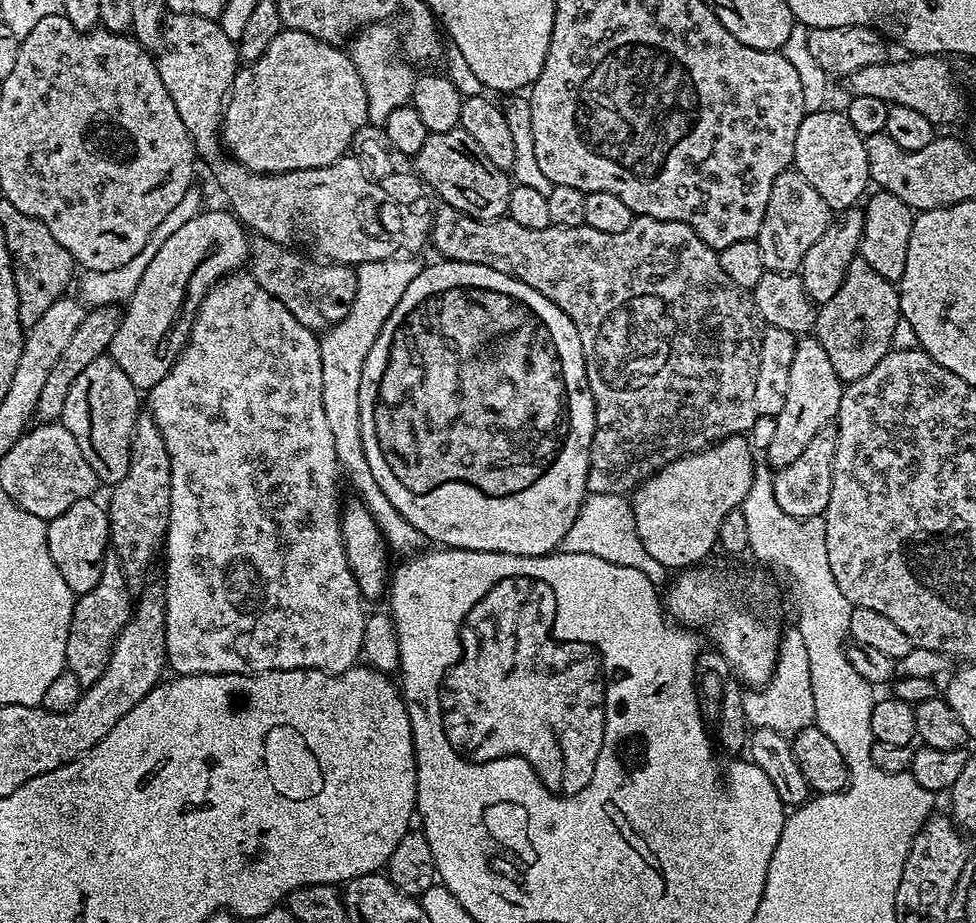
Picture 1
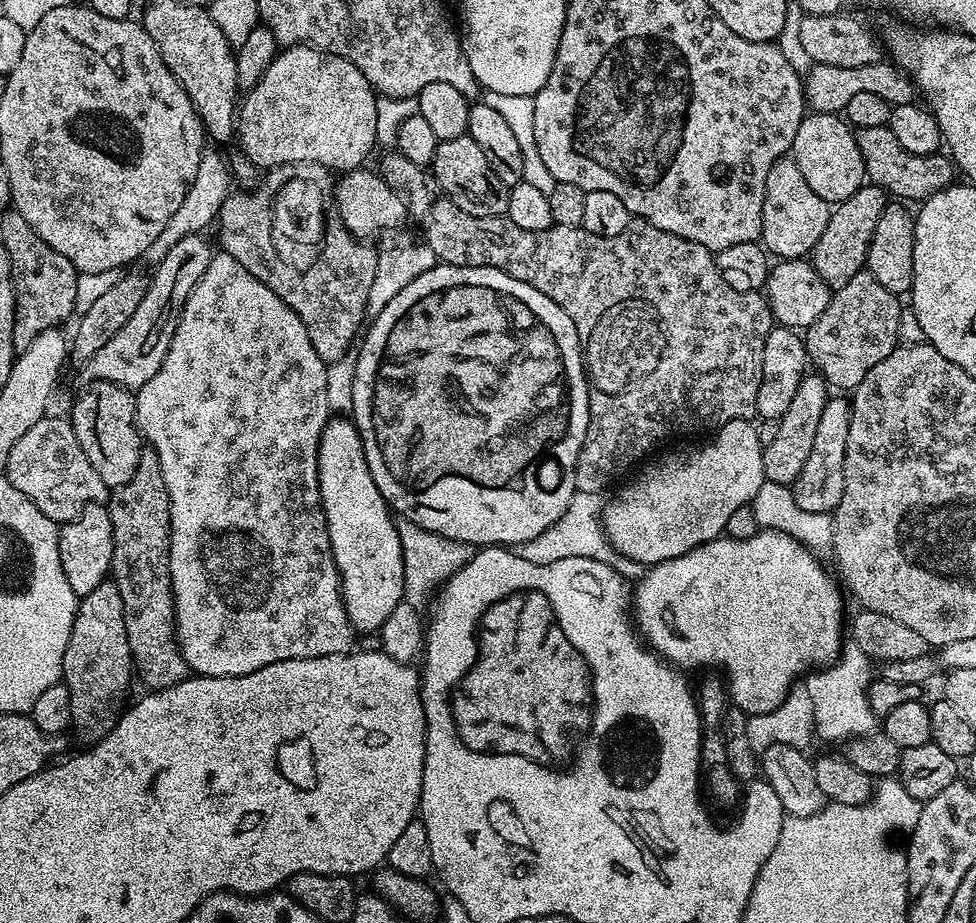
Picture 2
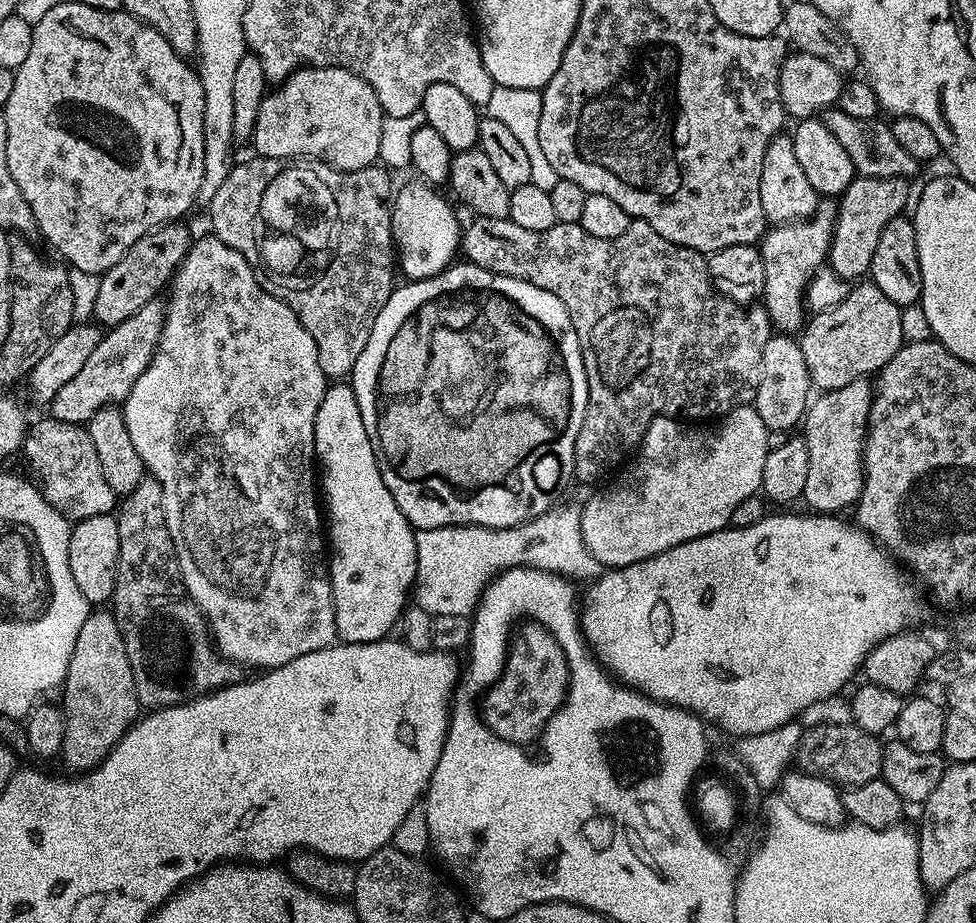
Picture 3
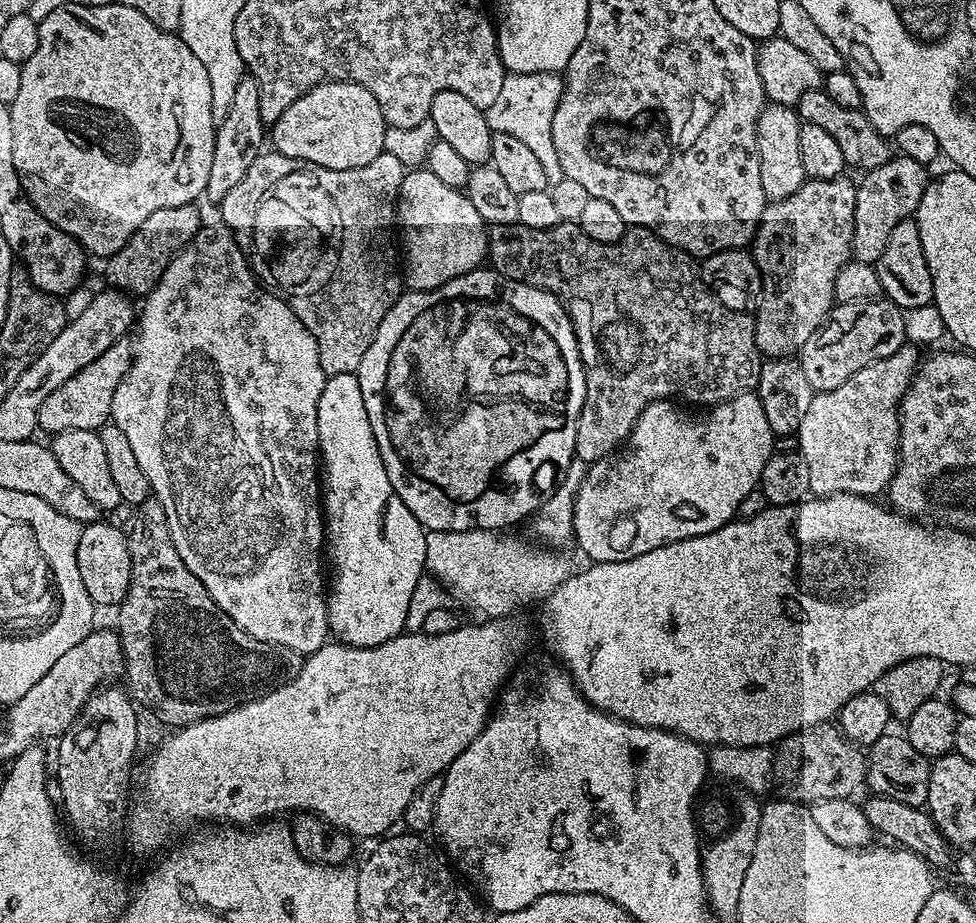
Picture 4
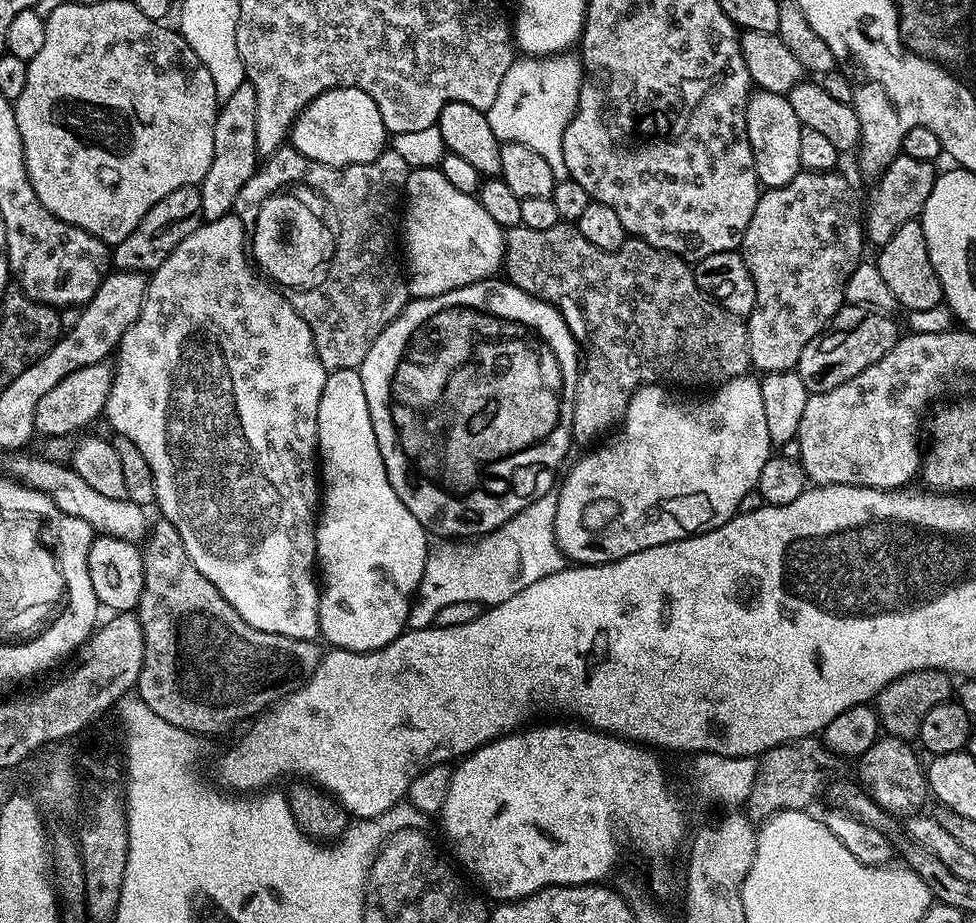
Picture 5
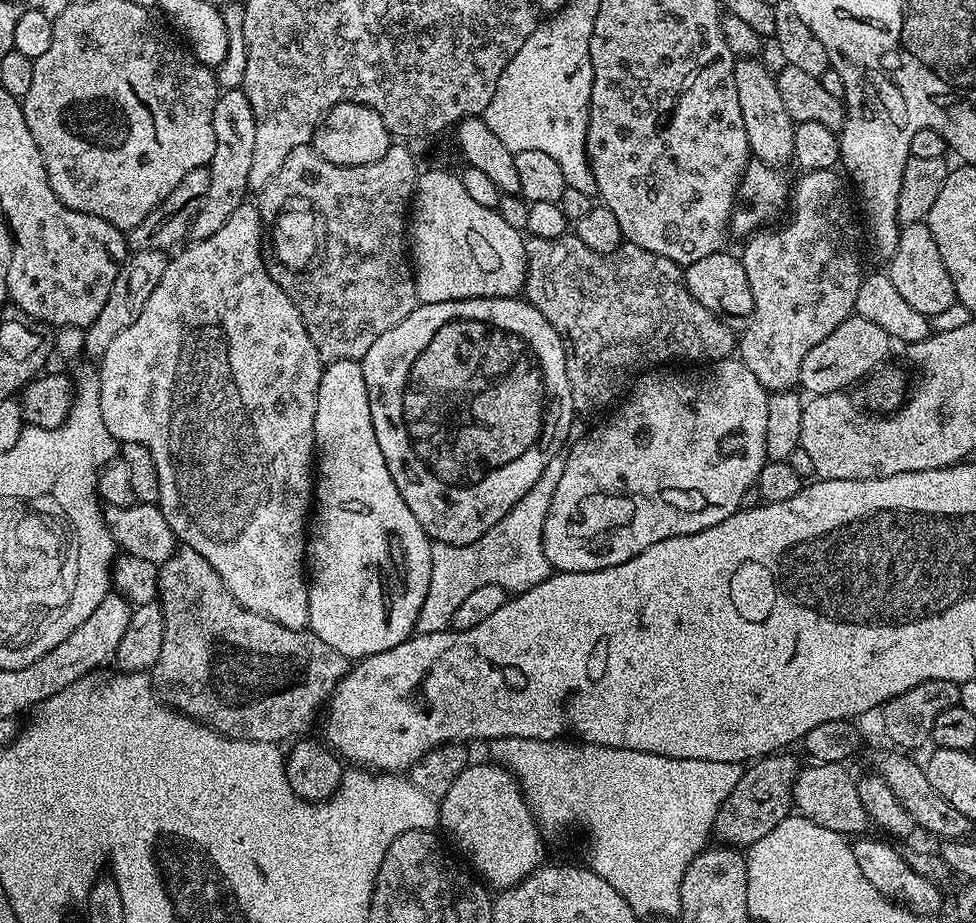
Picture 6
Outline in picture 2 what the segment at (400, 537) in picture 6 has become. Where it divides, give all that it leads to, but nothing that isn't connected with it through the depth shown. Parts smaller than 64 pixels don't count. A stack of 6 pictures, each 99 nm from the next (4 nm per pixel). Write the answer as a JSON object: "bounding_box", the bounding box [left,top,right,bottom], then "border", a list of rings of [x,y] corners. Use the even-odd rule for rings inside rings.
{"bounding_box":[318,419,404,633],"border":[[[329,419],[322,430],[318,482],[348,621],[357,633],[379,633],[382,622],[390,618],[390,610],[404,600],[402,542],[398,542],[394,513],[370,474],[360,431],[351,419]]]}

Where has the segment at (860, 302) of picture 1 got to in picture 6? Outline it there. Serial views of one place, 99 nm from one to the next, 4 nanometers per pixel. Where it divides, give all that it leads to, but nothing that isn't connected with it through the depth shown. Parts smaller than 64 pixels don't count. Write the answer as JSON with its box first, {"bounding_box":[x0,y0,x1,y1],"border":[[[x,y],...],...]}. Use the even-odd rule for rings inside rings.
{"bounding_box":[799,314,894,396],"border":[[[855,314],[847,316],[838,330],[834,330],[834,334],[822,338],[822,342],[818,342],[818,346],[814,346],[814,350],[802,358],[799,387],[812,396],[851,389],[851,384],[858,383],[867,372],[874,371],[887,358],[892,347],[894,341],[886,334],[886,330],[882,330],[882,326]]]}

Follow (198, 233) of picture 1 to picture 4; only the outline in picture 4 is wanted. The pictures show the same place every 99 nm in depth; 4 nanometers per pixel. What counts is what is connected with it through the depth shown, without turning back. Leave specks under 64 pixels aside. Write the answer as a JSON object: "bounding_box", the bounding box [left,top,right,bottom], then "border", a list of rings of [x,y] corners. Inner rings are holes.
{"bounding_box":[38,338,132,434],"border":[[[121,338],[106,350],[90,366],[78,370],[74,378],[66,378],[58,390],[53,390],[46,397],[46,402],[38,410],[38,428],[41,433],[55,434],[66,430],[97,431],[109,423],[114,402],[114,390],[118,390],[118,382],[126,378],[126,370],[132,365],[132,345],[127,339]]]}

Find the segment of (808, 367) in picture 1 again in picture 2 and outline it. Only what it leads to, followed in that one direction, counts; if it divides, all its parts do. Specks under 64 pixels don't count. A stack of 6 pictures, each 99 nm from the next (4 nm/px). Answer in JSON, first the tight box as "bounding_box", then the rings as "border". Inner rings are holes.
{"bounding_box":[762,374,829,486],"border":[[[819,374],[804,375],[789,409],[779,420],[778,435],[774,437],[774,443],[764,448],[762,470],[765,480],[789,486],[795,484],[798,474],[802,474],[802,466],[806,466],[806,458],[810,458],[810,450],[814,447],[814,433],[818,430],[818,421],[822,418],[822,410],[829,398],[829,385],[824,383]]]}

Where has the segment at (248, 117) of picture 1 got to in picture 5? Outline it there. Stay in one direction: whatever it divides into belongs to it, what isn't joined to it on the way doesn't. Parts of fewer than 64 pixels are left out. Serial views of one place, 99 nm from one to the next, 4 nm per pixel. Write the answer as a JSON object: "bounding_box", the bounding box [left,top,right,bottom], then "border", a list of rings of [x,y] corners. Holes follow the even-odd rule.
{"bounding_box":[290,88,389,168],"border":[[[332,88],[318,94],[314,102],[305,106],[292,126],[290,144],[314,162],[322,162],[331,168],[345,168],[351,164],[374,162],[374,158],[386,151],[389,136],[382,114],[378,114],[378,106],[370,94],[357,88]]]}

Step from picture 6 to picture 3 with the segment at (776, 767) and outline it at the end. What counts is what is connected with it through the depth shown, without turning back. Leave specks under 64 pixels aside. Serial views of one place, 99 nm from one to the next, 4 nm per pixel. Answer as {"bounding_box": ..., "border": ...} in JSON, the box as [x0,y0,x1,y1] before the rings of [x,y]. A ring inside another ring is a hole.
{"bounding_box":[798,724,885,789],"border":[[[816,724],[800,737],[798,764],[805,772],[826,774],[827,779],[845,789],[881,779],[885,745],[857,724]]]}

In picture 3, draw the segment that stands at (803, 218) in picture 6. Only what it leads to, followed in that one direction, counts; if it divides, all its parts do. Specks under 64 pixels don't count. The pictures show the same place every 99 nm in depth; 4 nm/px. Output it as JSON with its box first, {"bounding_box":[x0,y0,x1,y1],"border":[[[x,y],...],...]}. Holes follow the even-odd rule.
{"bounding_box":[758,198,837,334],"border":[[[824,198],[816,205],[816,212],[807,220],[793,224],[778,224],[765,231],[758,247],[766,270],[762,303],[768,311],[772,327],[780,334],[796,334],[806,323],[806,293],[812,275],[825,267],[832,245],[832,231],[836,225],[837,205]]]}

